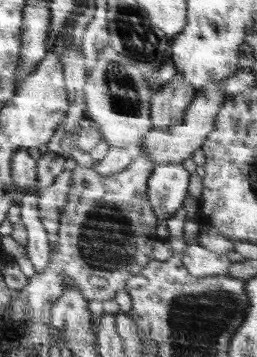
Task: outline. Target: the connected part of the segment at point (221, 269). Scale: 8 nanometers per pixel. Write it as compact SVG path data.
M185 238L186 248L182 251L181 258L185 268L197 278L214 274L230 276L230 266L232 263L225 254L206 249L198 238Z

